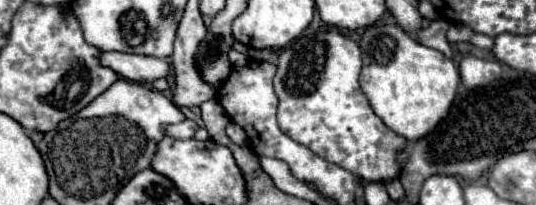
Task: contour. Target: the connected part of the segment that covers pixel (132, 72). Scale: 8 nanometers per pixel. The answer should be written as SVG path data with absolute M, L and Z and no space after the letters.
M99 52L99 64L111 68L121 78L137 82L137 84L151 84L157 78L165 78L169 74L169 62L153 56L137 56L125 52Z

